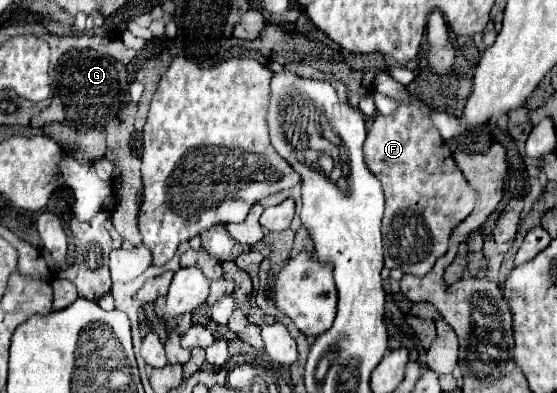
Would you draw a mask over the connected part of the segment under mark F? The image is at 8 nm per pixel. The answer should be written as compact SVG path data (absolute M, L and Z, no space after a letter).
M424 103L398 105L392 115L376 115L364 143L366 167L382 183L386 211L382 217L384 267L422 277L448 251L452 229L474 209L476 189L464 179L452 151L434 129Z

